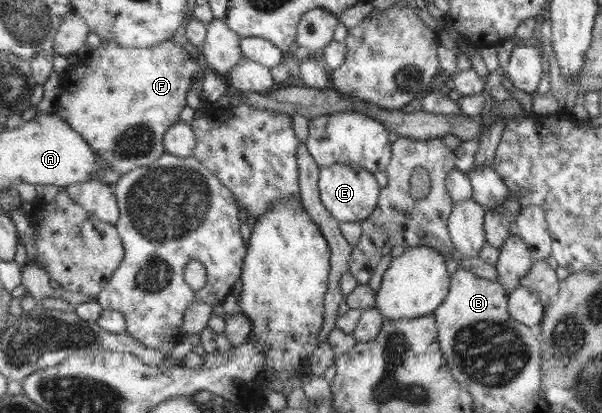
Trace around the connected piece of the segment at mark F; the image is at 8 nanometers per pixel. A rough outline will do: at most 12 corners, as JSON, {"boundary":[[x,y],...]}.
{"boundary":[[102,41],[53,112],[117,175],[149,167],[206,69]]}

